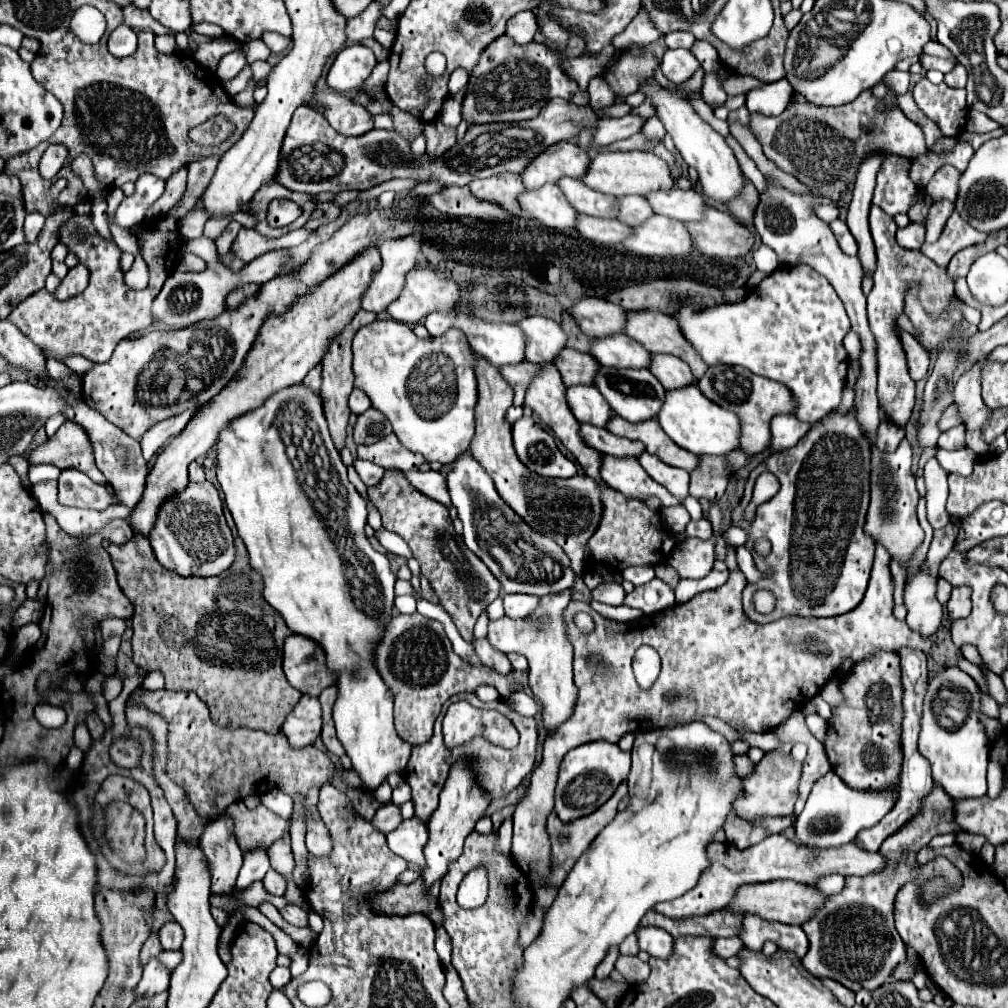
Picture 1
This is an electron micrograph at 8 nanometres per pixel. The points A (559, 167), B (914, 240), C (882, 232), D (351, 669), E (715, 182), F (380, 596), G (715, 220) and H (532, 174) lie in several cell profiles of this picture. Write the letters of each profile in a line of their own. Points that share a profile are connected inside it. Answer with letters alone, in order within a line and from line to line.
A H
B
C
D F
E
G

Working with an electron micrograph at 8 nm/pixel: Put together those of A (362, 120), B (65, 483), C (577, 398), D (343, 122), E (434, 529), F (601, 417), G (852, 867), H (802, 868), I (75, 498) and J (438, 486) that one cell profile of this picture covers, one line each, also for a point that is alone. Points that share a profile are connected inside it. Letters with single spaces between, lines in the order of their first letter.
A D
B I
C F
E
G H
J

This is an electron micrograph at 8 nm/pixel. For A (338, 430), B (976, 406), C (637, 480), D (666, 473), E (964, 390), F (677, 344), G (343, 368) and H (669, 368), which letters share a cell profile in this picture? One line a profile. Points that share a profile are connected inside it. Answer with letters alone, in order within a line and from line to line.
A G
B E
C
D
F
H

